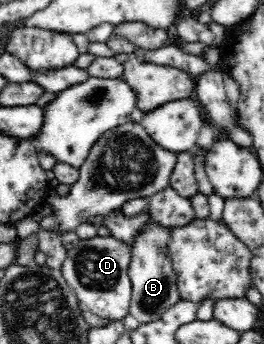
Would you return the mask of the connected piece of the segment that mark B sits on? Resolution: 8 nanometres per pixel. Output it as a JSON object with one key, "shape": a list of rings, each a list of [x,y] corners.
{"shape":[[[150,216],[146,222],[146,228],[142,228],[138,238],[130,244],[128,276],[132,281],[132,290],[129,313],[140,323],[160,320],[160,317],[181,299],[177,287],[177,276],[167,255],[168,241],[169,227],[156,224]]]}

